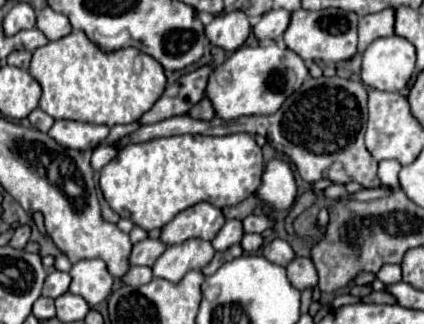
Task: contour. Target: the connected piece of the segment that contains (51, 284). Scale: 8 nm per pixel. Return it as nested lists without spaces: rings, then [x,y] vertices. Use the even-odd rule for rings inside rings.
[[[51,272],[45,280],[45,286],[43,286],[43,296],[49,296],[49,298],[59,298],[61,294],[65,294],[69,290],[69,284],[71,284],[71,276],[67,272]]]

